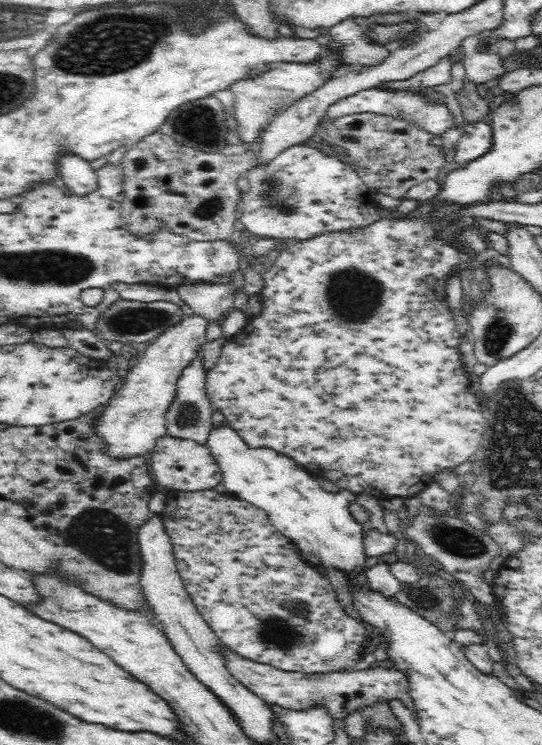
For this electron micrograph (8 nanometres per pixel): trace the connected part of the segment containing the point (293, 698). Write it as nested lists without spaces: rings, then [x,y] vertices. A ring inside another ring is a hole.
[[[225,650],[228,670],[246,688],[255,692],[262,700],[276,704],[286,711],[303,711],[311,708],[324,709],[328,716],[343,723],[346,716],[362,709],[384,703],[389,706],[390,700],[402,702],[417,717],[415,704],[409,693],[409,676],[394,661],[384,663],[370,661],[359,666],[346,669],[328,670],[328,672],[298,672],[280,670],[268,664],[254,662]]]

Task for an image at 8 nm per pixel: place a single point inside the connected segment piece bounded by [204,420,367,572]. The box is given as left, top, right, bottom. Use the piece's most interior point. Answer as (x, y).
(319, 523)

